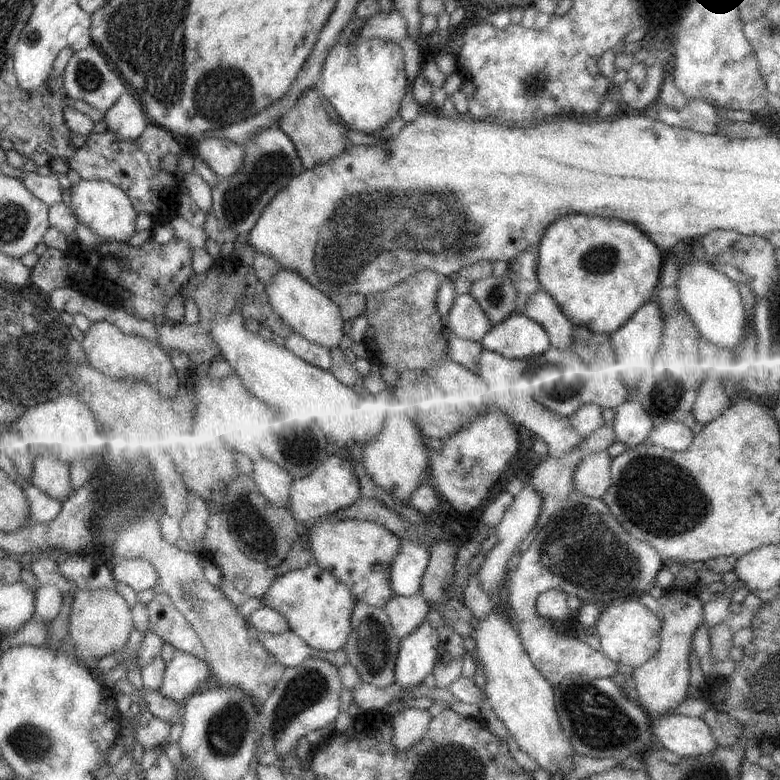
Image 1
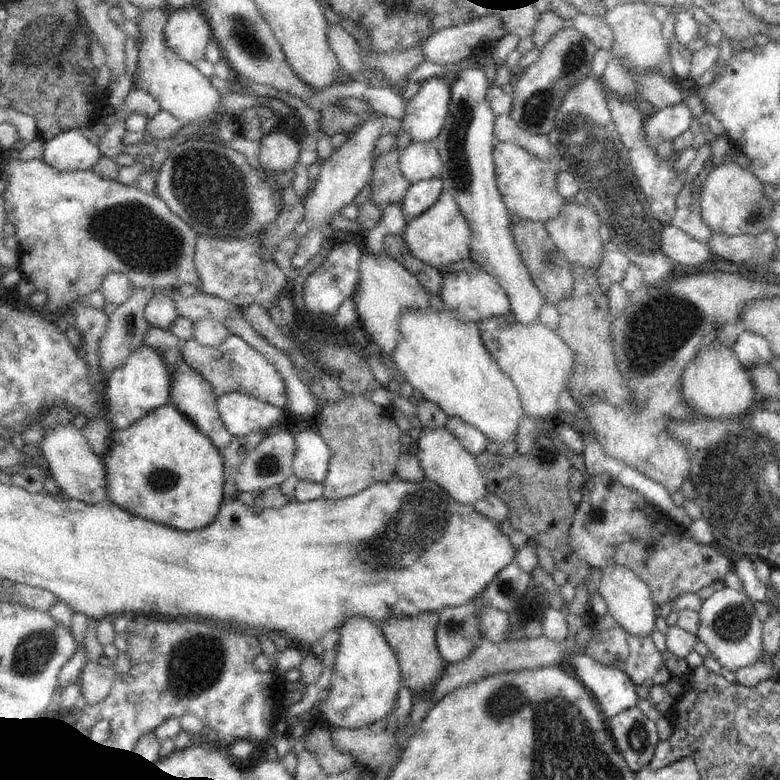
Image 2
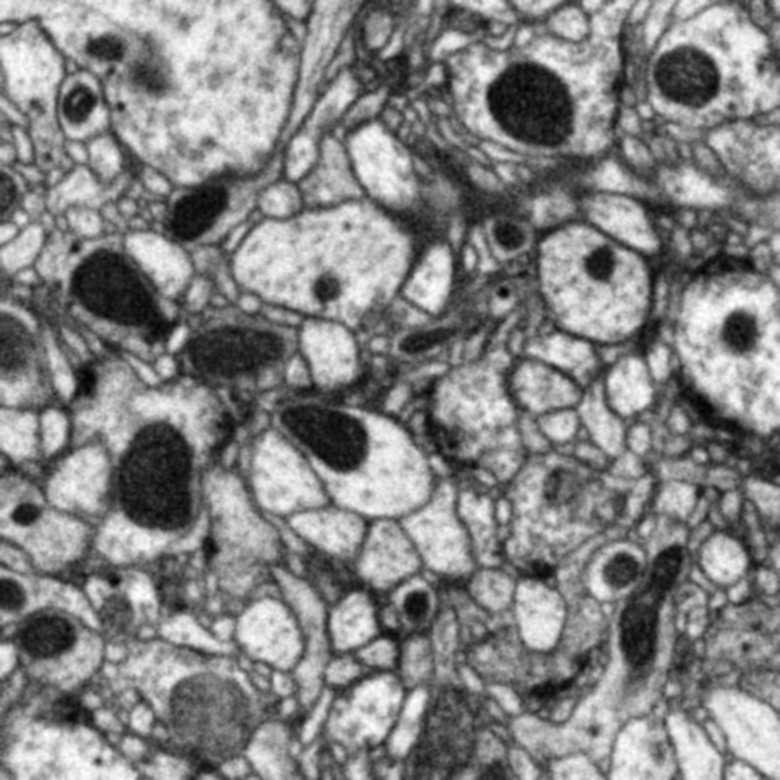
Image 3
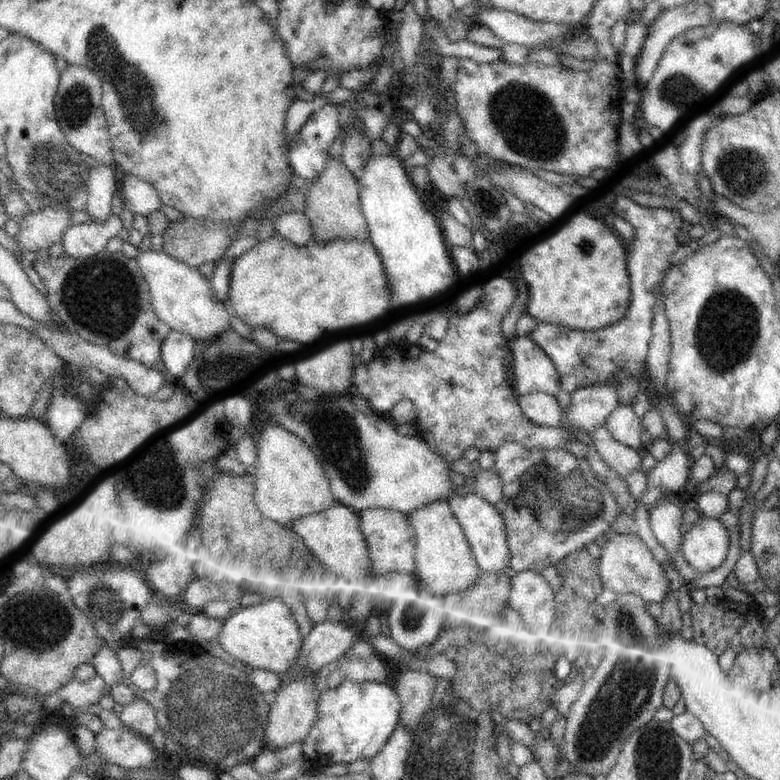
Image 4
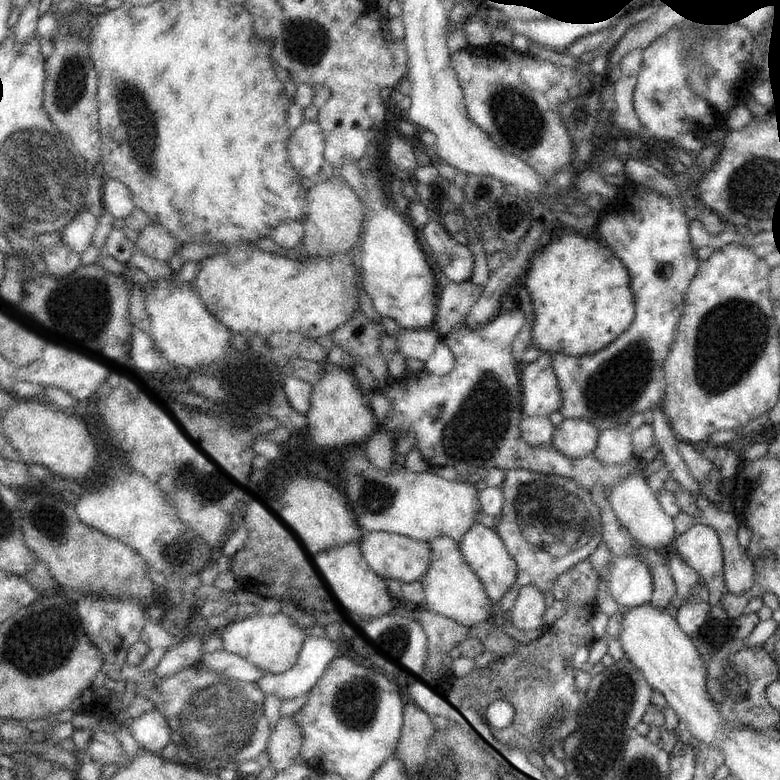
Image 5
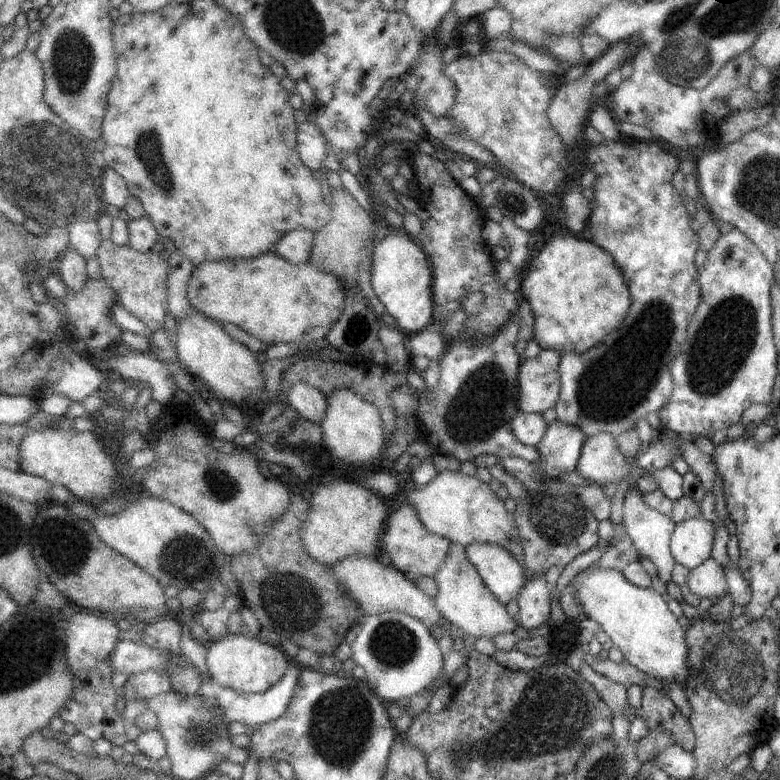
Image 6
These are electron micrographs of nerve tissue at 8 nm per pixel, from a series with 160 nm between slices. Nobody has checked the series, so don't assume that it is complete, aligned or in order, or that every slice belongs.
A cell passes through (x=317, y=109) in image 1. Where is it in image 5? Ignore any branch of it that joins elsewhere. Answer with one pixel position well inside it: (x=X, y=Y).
(x=336, y=224)

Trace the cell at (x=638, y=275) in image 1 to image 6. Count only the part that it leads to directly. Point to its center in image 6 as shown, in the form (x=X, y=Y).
(x=578, y=295)

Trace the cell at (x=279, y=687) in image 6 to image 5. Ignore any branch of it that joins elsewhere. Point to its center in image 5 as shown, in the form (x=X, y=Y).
(x=312, y=665)

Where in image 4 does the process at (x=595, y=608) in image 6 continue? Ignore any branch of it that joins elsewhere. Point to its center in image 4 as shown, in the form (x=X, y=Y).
(x=759, y=740)

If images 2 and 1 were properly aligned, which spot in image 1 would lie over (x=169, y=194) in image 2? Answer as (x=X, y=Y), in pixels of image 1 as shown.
(x=646, y=546)

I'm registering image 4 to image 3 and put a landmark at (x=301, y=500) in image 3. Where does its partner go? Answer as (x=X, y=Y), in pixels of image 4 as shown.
(x=291, y=490)

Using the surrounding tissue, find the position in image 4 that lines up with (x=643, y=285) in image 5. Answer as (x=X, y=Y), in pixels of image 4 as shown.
(x=633, y=268)

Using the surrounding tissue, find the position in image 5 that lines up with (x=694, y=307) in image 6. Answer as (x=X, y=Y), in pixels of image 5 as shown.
(x=692, y=309)

